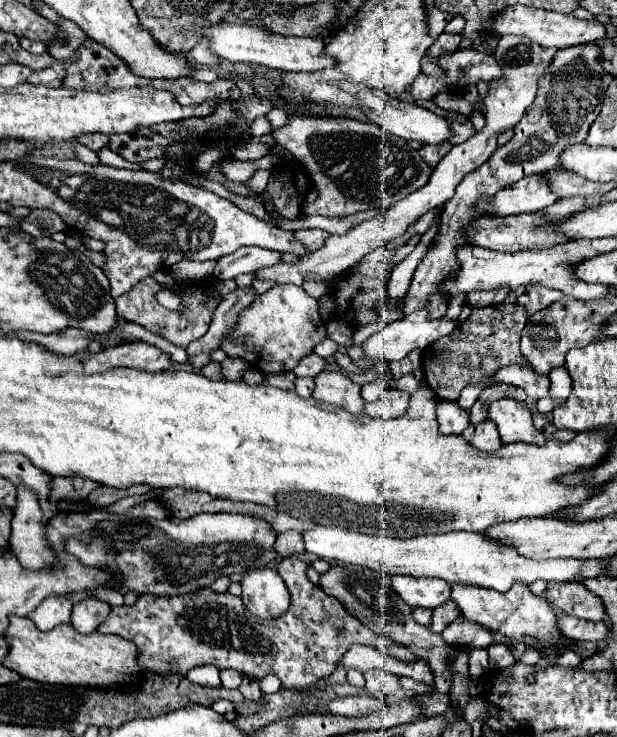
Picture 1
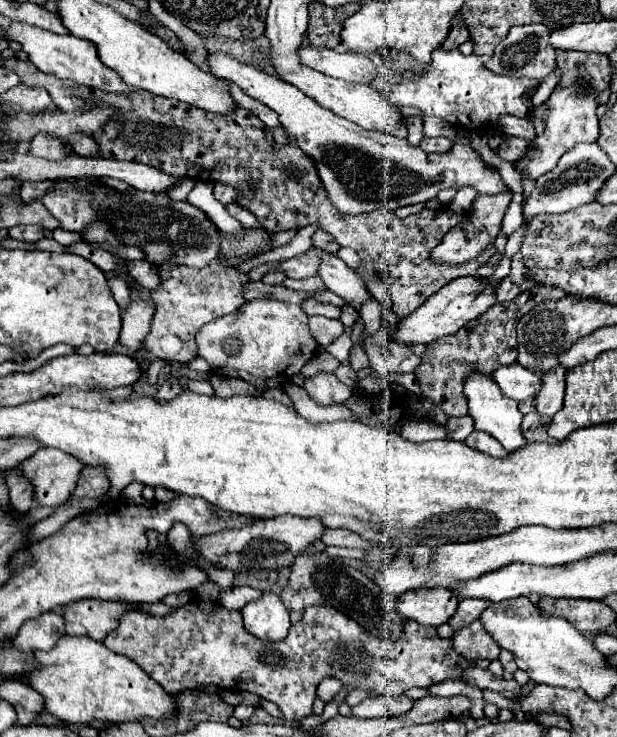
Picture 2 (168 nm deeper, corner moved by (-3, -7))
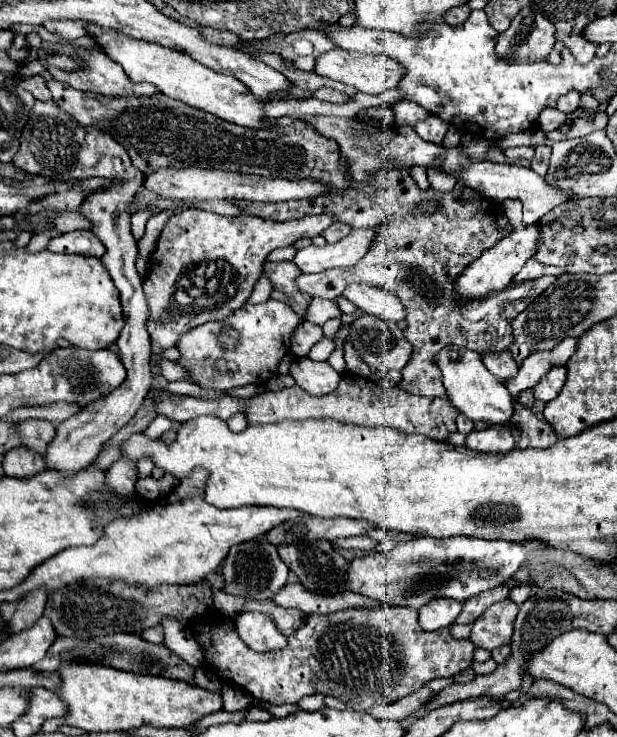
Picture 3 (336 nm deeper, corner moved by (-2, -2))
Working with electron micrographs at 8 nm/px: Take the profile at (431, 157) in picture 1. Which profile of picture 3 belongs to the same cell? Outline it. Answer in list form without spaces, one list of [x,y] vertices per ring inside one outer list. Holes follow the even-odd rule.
[[[430,114],[426,120],[422,120],[422,122],[418,122],[418,124],[414,126],[414,130],[416,130],[426,142],[436,142],[436,144],[442,142],[442,138],[446,136],[448,128],[450,128],[450,124],[442,122],[438,116],[432,116],[432,114]]]

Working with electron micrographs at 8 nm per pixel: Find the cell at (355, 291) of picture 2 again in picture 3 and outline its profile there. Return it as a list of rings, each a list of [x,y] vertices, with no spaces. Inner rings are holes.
[[[350,284],[344,290],[344,296],[360,310],[364,310],[366,314],[374,314],[380,316],[388,322],[402,322],[406,318],[404,306],[398,302],[398,298],[384,290],[384,288],[376,288],[376,286],[360,286],[360,284]]]

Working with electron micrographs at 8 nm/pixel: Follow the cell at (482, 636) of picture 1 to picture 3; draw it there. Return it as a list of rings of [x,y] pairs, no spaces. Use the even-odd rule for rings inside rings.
[[[502,600],[490,606],[474,622],[470,642],[476,648],[486,648],[486,650],[494,650],[502,644],[510,644],[516,614],[518,614],[518,604],[514,604],[512,600]]]

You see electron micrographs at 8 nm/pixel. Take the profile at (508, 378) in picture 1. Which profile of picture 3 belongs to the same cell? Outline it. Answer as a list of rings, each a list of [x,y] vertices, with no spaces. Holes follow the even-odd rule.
[[[502,352],[502,354],[484,354],[482,356],[484,366],[500,380],[506,382],[508,378],[512,378],[514,374],[518,374],[518,364],[514,362],[510,352]]]

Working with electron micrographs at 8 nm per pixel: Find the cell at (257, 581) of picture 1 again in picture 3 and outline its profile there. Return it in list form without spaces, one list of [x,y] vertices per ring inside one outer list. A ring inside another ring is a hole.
[[[246,612],[240,614],[236,620],[236,632],[246,646],[254,652],[270,652],[286,648],[286,636],[276,630],[276,624],[270,616],[260,612]]]

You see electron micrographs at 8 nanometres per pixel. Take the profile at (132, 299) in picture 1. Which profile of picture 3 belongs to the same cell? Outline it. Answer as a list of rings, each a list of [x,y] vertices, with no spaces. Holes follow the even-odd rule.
[[[192,208],[170,216],[158,238],[156,250],[150,256],[152,266],[143,278],[144,294],[150,310],[146,330],[150,334],[152,352],[162,354],[162,350],[174,346],[188,330],[192,318],[194,326],[228,318],[234,310],[244,306],[252,294],[252,288],[262,274],[262,264],[272,250],[290,246],[300,238],[314,238],[332,222],[336,222],[334,214],[274,222],[250,214],[230,218]],[[182,270],[184,290],[180,286]],[[178,294],[184,294],[184,298]],[[190,308],[194,308],[194,316]]]

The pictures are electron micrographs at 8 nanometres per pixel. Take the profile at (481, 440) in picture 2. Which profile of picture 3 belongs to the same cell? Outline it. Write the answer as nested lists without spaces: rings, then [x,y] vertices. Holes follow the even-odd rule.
[[[490,426],[482,432],[470,432],[466,436],[466,446],[476,452],[486,454],[504,454],[516,448],[516,442],[510,434],[508,426]]]

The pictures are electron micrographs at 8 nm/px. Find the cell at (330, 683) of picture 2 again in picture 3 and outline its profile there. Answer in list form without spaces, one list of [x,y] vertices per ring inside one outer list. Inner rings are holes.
[[[312,694],[312,696],[306,696],[298,702],[298,708],[306,710],[306,712],[314,712],[314,710],[320,710],[324,706],[324,696],[322,694]]]

